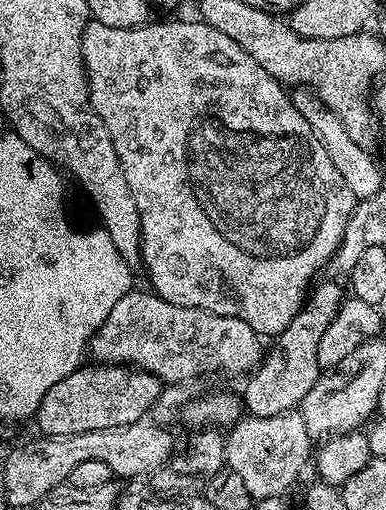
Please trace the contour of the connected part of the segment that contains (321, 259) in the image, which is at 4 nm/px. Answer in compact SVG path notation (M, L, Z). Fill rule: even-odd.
M95 20L89 21L88 27L85 28L82 36L82 60L84 61L84 70L88 74L88 95L92 101L94 112L98 112L98 116L104 121L106 128L110 132L110 140L114 140L114 152L118 152L122 172L126 172L126 184L130 184L130 192L134 195L134 204L138 204L138 216L142 220L140 256L143 269L145 271L148 269L148 278L152 281L151 289L154 293L170 304L189 306L206 312L214 312L218 316L234 316L238 320L246 320L246 324L250 324L250 328L254 328L257 334L275 336L288 327L290 322L294 320L294 316L298 316L298 312L304 307L304 299L317 277L315 274L320 269L323 271L331 258L336 255L336 250L342 244L346 224L349 223L358 200L354 196L354 192L350 192L346 180L342 180L342 172L338 172L338 168L334 168L334 160L330 160L330 156L326 156L326 148L318 140L318 136L312 131L310 124L302 116L302 112L298 112L298 108L294 108L289 91L285 89L281 82L274 80L274 76L270 76L270 72L266 72L266 68L262 68L262 64L258 64L258 60L254 60L254 56L250 56L250 52L246 52L238 44L234 44L234 40L230 40L230 36L218 32L218 28L210 28L210 24L206 24L202 20L195 21L156 23L153 21L151 24L135 26L134 28L114 28L110 24L102 24Z

